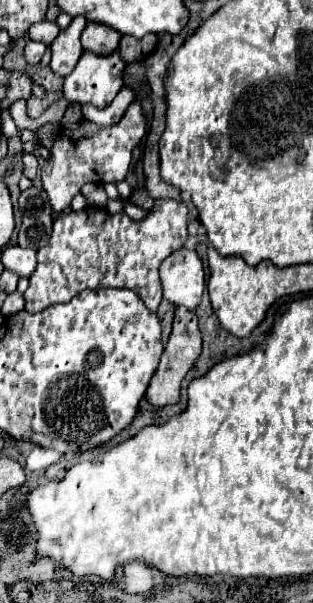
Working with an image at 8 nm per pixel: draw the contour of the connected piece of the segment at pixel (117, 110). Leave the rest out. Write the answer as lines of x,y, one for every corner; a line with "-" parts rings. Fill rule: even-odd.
123,87
119,91
119,95
103,109
93,107
91,103
83,105
83,115
87,119
91,119
91,123
99,123
99,125
111,125
117,123
123,117
123,111
129,107
129,103
135,99
135,93
131,87

